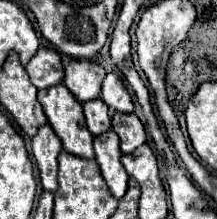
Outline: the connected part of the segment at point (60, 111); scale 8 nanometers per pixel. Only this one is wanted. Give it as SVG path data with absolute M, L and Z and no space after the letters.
M60 83L48 89L40 89L38 101L42 103L54 133L60 137L64 151L82 159L94 159L94 137L86 127L82 103L68 91L68 87Z

